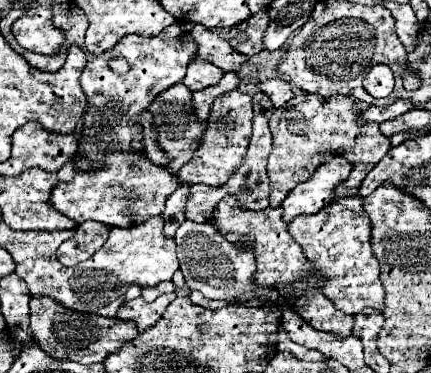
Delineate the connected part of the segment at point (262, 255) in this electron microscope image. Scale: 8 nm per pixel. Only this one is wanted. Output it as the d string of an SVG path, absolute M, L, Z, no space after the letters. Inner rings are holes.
M227 196L217 204L213 220L211 220L211 224L215 224L229 240L235 242L239 238L245 238L245 240L253 242L253 250L255 250L255 258L257 258L255 280L261 286L283 288L283 286L295 282L297 278L305 276L311 268L303 250L287 232L287 224L281 222L281 212L283 212L281 206L279 208L265 208L265 210L259 210L259 212L245 210L237 204L235 198Z

